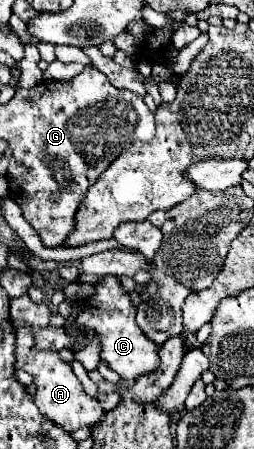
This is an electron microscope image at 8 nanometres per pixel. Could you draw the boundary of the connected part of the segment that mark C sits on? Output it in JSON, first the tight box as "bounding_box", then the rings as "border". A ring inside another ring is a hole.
{"bounding_box":[76,275,160,381],"border":[[[104,275],[102,281],[98,281],[94,287],[96,287],[96,293],[86,297],[84,301],[80,301],[76,321],[80,325],[90,327],[94,331],[94,335],[98,337],[100,359],[112,371],[116,371],[122,379],[130,379],[130,381],[138,379],[144,373],[154,371],[160,365],[156,345],[136,325],[136,321],[134,321],[136,309],[132,307],[130,297],[120,287],[120,279],[114,275]]]}

